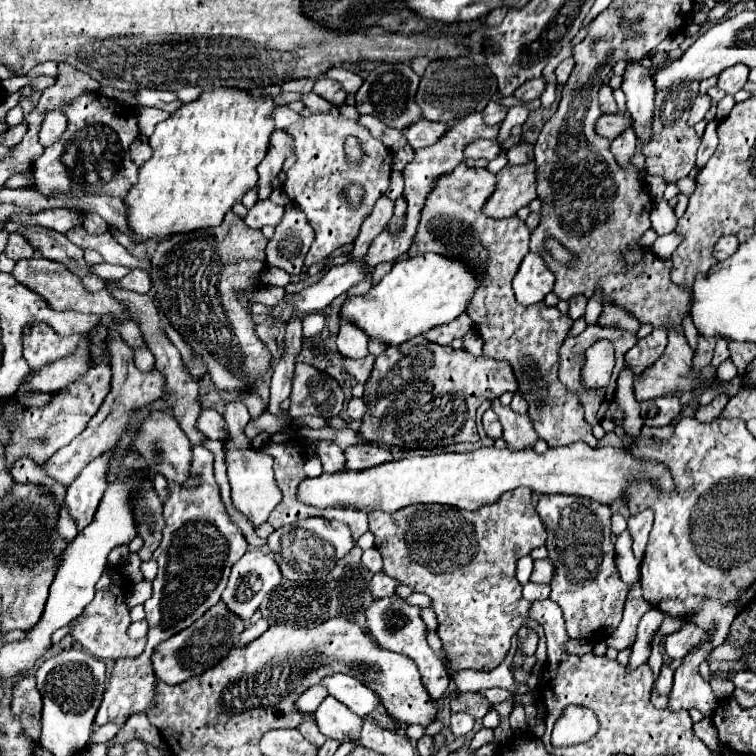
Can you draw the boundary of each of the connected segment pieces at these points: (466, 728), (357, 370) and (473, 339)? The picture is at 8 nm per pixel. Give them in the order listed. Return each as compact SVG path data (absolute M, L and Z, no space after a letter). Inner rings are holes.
M464 712L452 714L452 724L450 724L450 728L452 728L452 734L454 734L456 738L460 738L460 736L466 736L466 734L474 728L474 720L472 720L472 716L468 716L468 714L464 714Z
M368 354L368 356L364 356L364 358L346 358L346 356L342 356L342 366L344 366L344 370L348 372L348 374L352 374L358 382L366 382L368 380L368 376L370 376L370 368L372 368L372 364L374 364L374 360L376 360L376 356L372 356L372 354Z
M472 329L470 332L468 332L463 338L463 348L473 354L474 356L480 356L483 352L483 340L479 333ZM476 334L476 335L473 335Z

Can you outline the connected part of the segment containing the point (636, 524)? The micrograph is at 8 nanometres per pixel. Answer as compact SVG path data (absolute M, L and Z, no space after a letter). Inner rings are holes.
M644 510L644 512L628 518L628 532L630 532L632 542L634 542L632 550L634 550L634 556L638 560L644 556L644 548L648 542L652 520L654 520L654 512L650 512L650 510Z

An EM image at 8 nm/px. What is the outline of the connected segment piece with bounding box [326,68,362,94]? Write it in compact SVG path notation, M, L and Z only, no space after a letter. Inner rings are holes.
M330 68L330 72L326 72L326 76L332 76L334 80L338 80L348 94L356 94L356 88L362 84L362 78L346 68Z

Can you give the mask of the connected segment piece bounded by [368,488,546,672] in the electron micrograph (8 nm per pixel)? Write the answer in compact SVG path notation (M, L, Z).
M518 488L514 492L508 492L506 496L502 496L502 500L486 506L484 510L476 510L476 512L468 512L468 510L460 510L454 506L442 506L442 504L420 504L418 508L402 508L394 514L386 514L386 512L370 512L368 520L370 520L370 532L376 536L376 548L382 552L384 556L384 572L388 576L396 576L402 584L414 588L416 592L424 592L432 598L436 616L438 616L438 636L442 640L442 648L446 652L446 656L450 658L450 672L462 670L462 668L472 668L472 670L494 670L508 654L510 650L510 638L518 632L518 628L524 624L524 620L528 618L528 608L530 602L522 600L522 584L516 580L516 562L518 558L530 554L534 548L544 546L546 544L546 526L542 524L542 518L536 512L536 506L532 500L532 491L529 488Z

